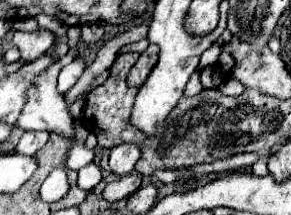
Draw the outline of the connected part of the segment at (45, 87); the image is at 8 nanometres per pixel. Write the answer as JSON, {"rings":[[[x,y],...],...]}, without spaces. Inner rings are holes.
{"rings":[[[70,27],[68,33],[70,35],[70,51],[60,57],[60,63],[56,63],[56,67],[48,67],[48,71],[44,71],[44,75],[40,79],[36,79],[36,87],[32,87],[32,91],[28,91],[28,103],[18,119],[18,127],[20,129],[42,129],[42,131],[56,131],[60,135],[72,135],[72,115],[66,107],[66,101],[64,97],[56,91],[56,79],[58,79],[58,73],[64,65],[68,65],[76,55],[78,55],[78,41],[80,41],[80,27]]]}

